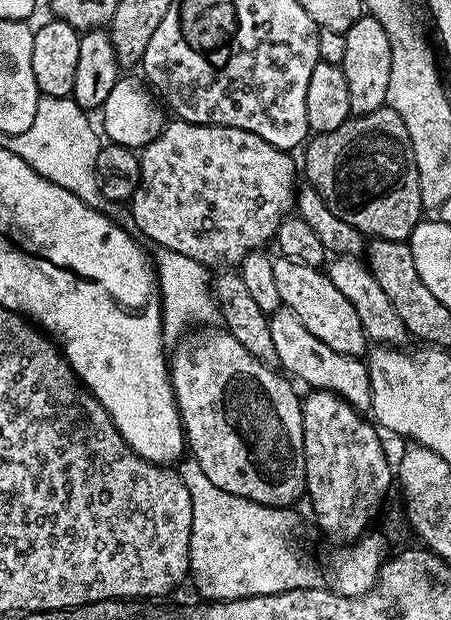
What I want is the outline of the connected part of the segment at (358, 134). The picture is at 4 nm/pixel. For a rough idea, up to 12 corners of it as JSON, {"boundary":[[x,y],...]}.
{"boundary":[[387,105],[305,144],[305,182],[370,239],[423,218],[404,120]]}

